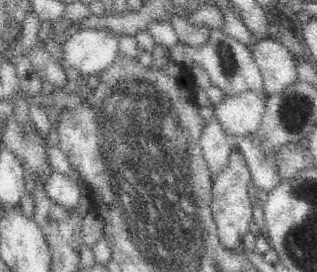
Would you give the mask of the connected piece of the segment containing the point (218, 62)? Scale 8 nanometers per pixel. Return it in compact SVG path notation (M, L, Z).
M210 28L208 38L198 46L188 46L180 42L169 48L170 60L180 63L183 67L190 69L191 64L200 64L210 77L212 85L219 88L227 97L231 97L248 89L254 91L263 90L262 71L254 59L252 49L238 42L233 36L226 32Z

